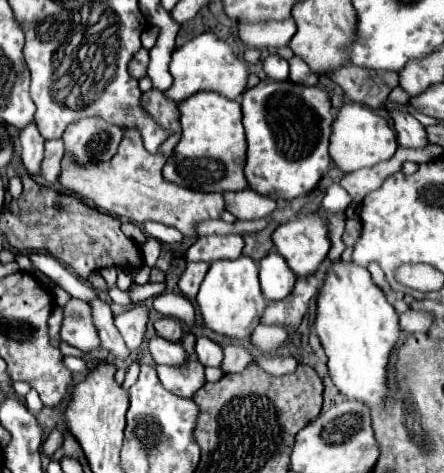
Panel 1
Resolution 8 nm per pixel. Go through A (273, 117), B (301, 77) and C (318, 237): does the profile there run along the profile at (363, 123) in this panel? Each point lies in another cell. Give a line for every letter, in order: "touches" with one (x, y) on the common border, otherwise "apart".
A: touches (328, 141)
B: apart
C: apart

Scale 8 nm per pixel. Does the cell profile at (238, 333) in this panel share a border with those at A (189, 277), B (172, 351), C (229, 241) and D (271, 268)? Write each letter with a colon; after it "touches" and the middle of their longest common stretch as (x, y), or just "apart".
A: touches (201, 283)
B: apart
C: touches (225, 259)
D: touches (259, 284)

